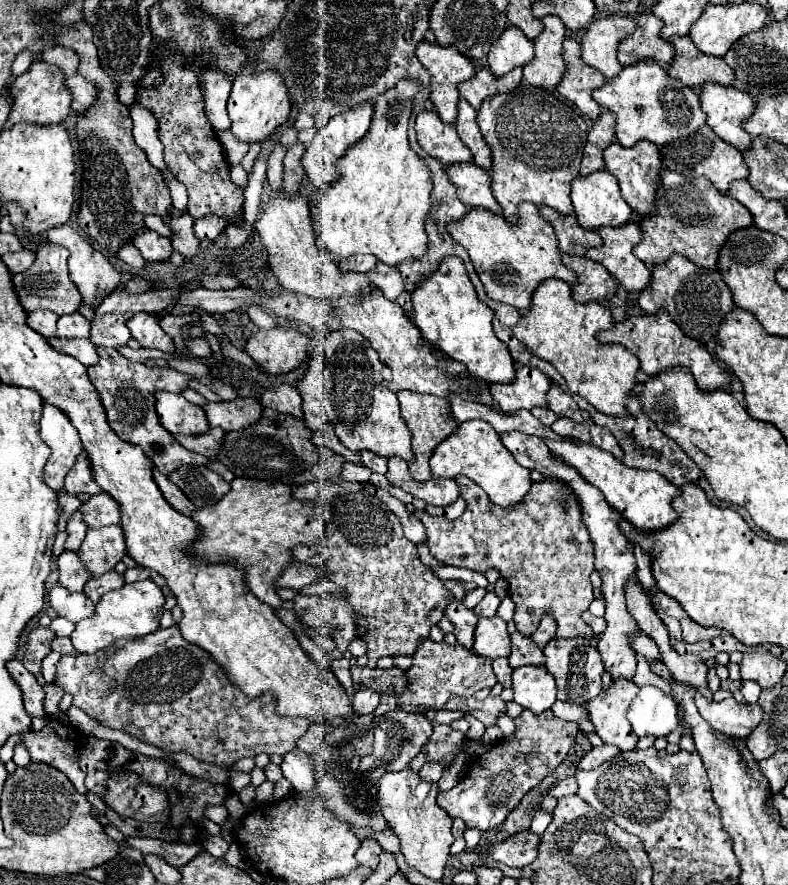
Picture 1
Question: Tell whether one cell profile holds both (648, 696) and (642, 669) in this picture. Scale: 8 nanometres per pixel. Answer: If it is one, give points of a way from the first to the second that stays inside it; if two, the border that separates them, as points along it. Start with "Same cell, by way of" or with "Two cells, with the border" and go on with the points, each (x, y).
Two cells, with the border (640, 687), (648, 685), (654, 686), (655, 688), (662, 690), (665, 694), (674, 697)

